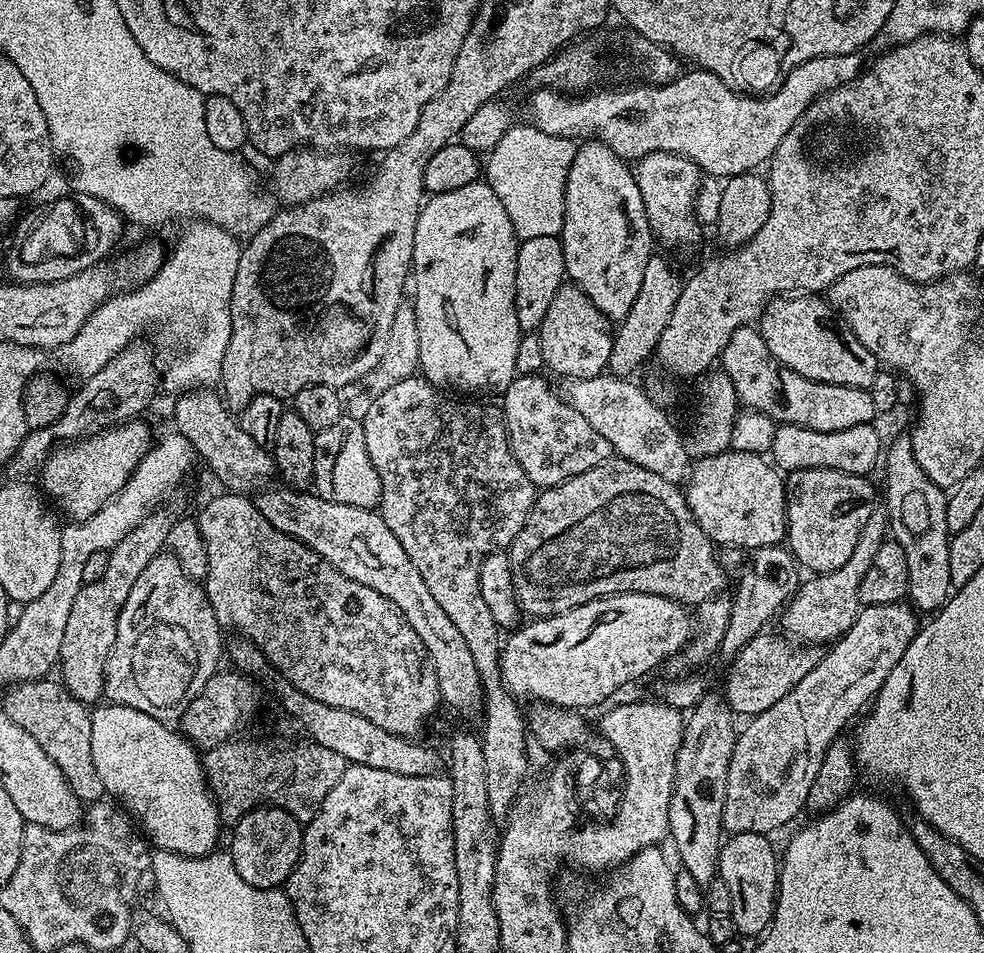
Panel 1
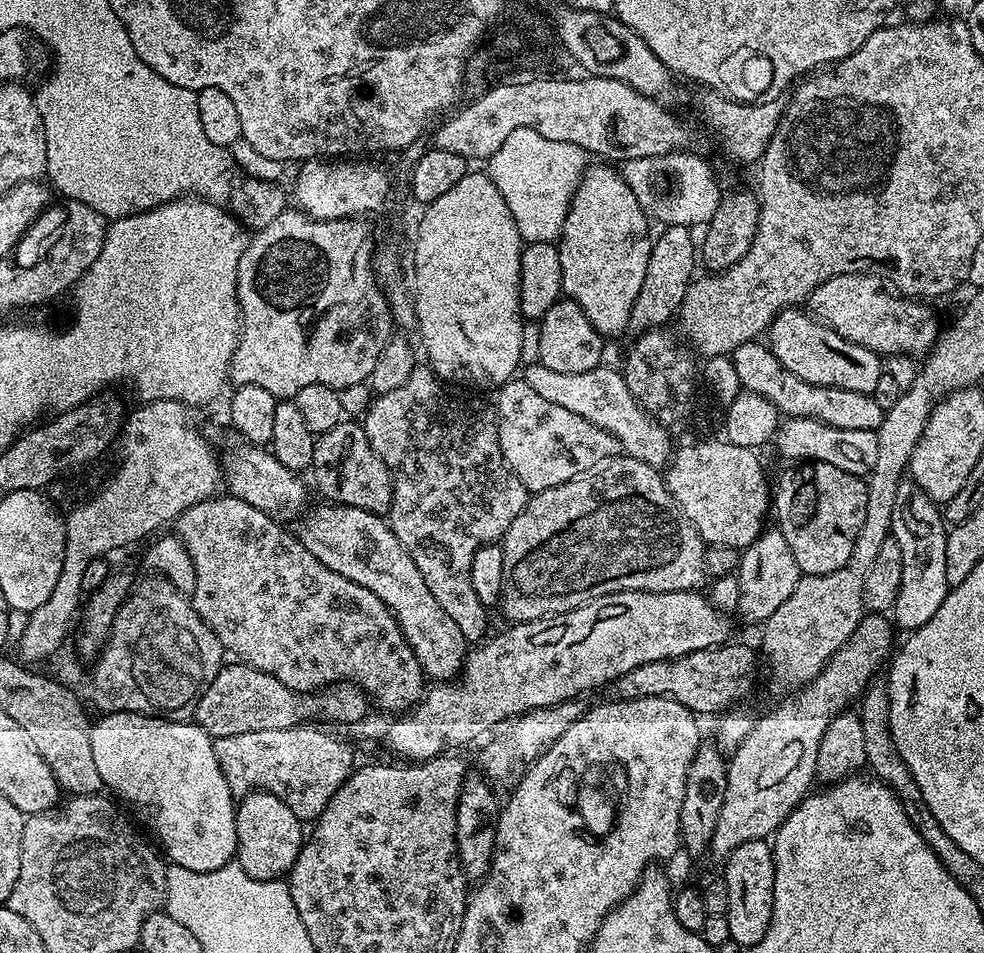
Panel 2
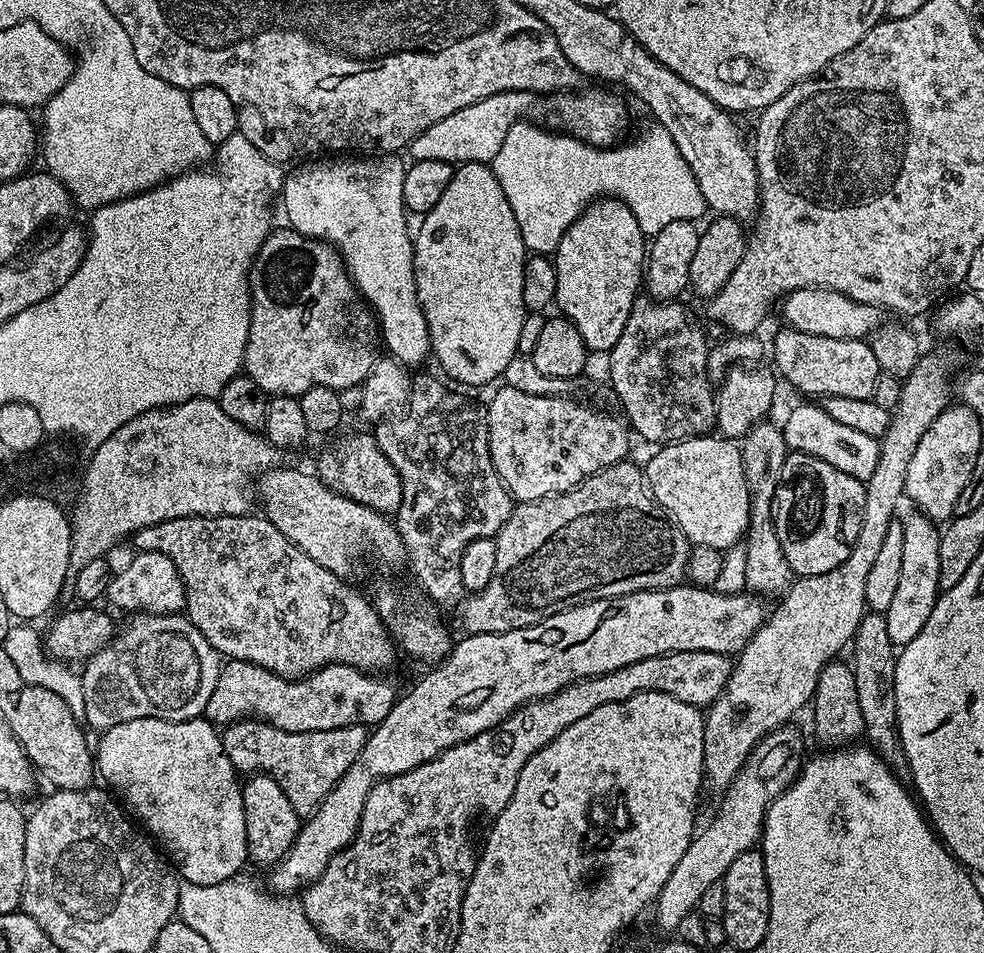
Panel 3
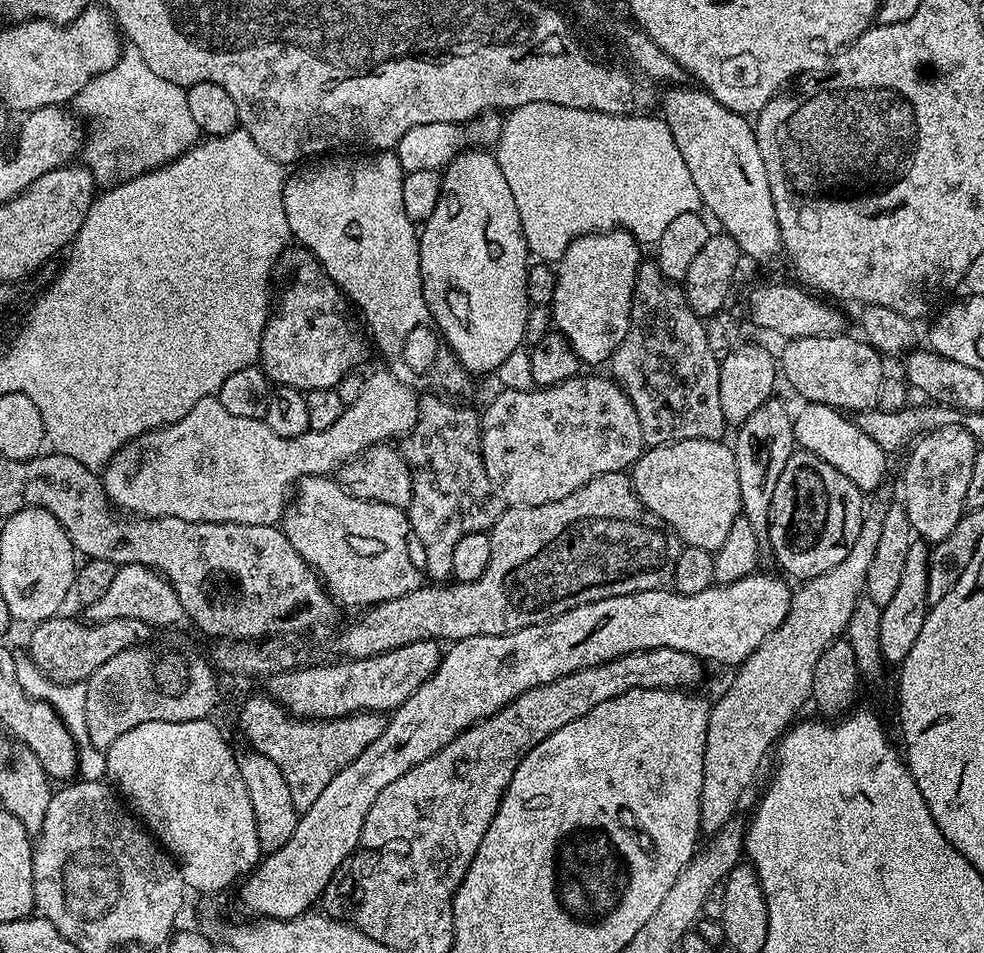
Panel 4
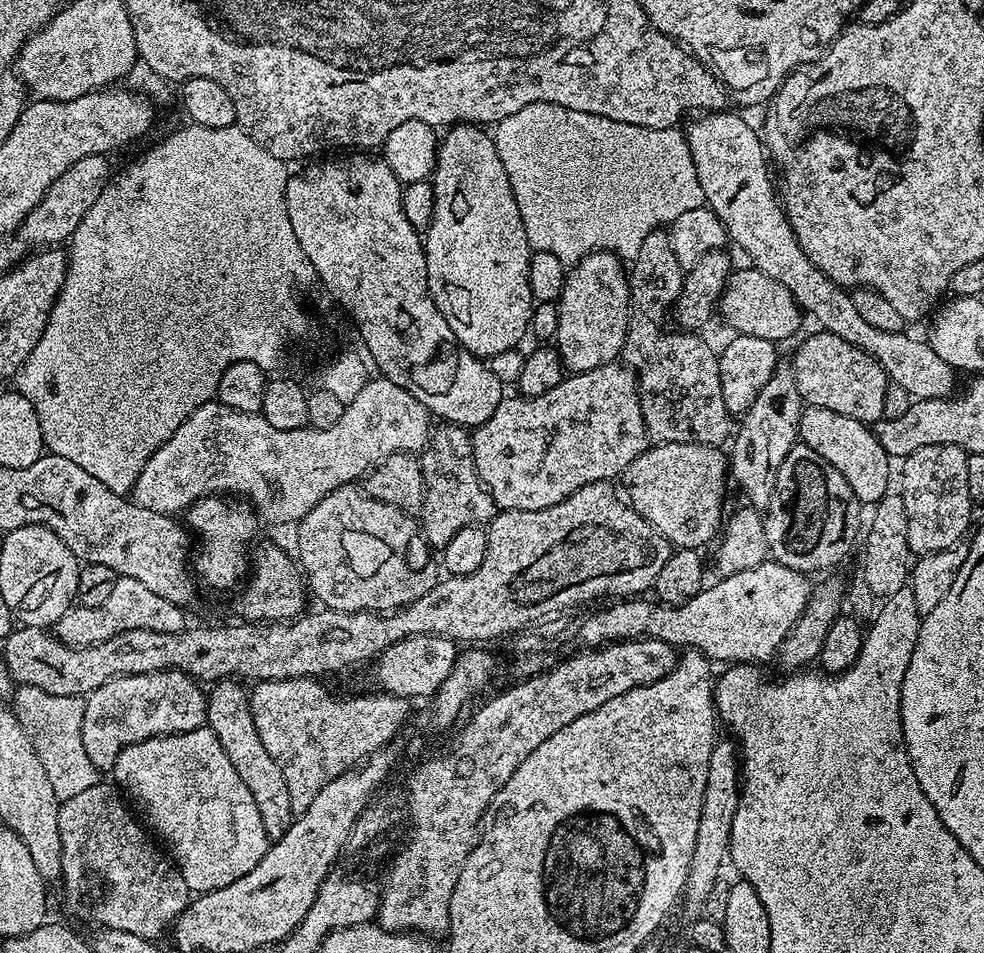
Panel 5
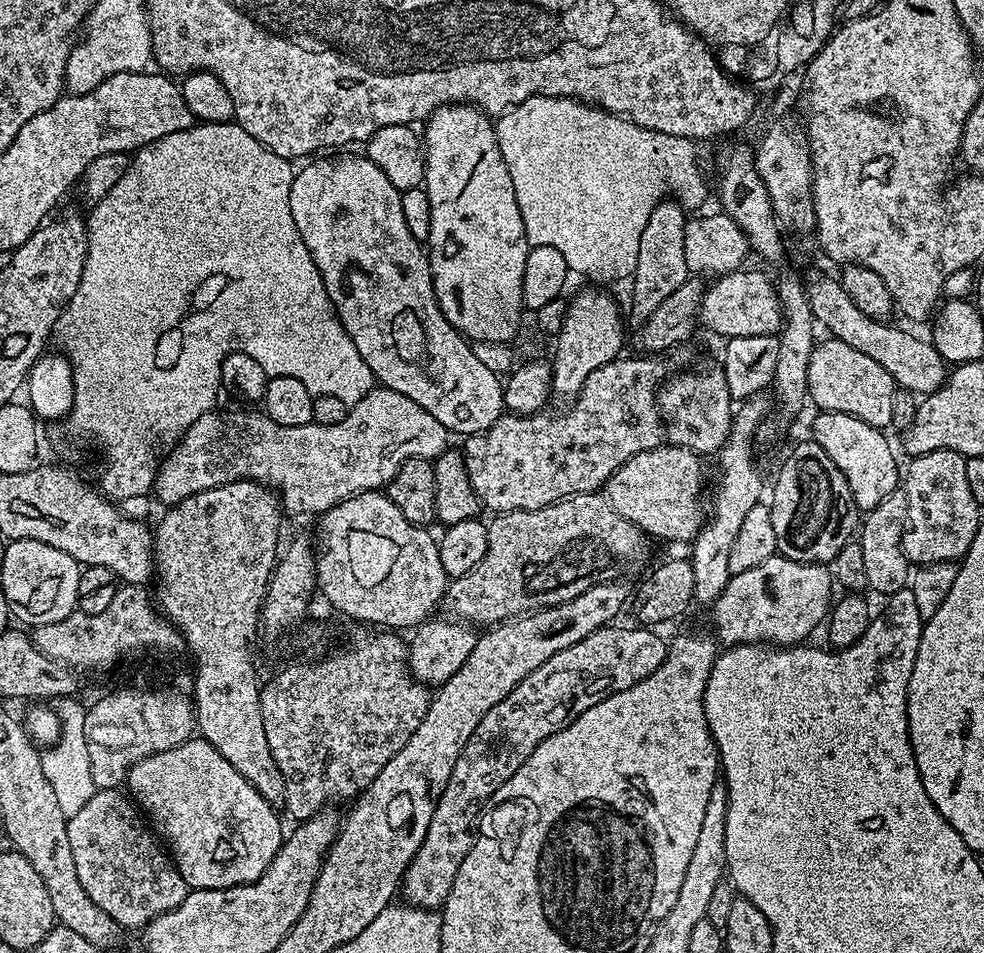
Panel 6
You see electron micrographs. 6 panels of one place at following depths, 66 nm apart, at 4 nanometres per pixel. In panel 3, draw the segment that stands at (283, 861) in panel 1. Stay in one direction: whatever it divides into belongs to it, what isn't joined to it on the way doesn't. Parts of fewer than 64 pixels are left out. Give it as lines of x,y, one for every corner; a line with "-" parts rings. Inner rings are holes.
252,774
242,784
242,806
246,814
246,842
248,859
265,870
271,869
283,856
292,849
296,835
300,832
302,818
294,810
290,798
274,782
272,776

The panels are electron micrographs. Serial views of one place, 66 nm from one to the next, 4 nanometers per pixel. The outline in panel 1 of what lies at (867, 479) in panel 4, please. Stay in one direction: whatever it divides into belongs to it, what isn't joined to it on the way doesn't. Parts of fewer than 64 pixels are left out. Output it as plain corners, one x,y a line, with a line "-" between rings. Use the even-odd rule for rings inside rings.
782,424
777,427
772,443
770,460
781,473
791,474
801,472
807,468
829,468
842,470
850,474
868,476
871,468
881,463
882,444
880,436
875,432
872,424
850,426
850,430
810,430
806,426

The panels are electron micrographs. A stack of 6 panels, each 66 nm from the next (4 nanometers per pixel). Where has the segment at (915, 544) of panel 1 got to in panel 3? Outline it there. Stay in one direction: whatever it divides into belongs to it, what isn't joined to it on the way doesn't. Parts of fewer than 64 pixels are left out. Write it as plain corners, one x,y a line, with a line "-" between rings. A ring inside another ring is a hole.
911,515
902,520
902,578
898,578
898,591
894,593
894,602
890,602
886,613
888,633
896,646
908,644
918,635
918,630
926,626
926,618
930,618
942,591
938,570
941,529
927,516

